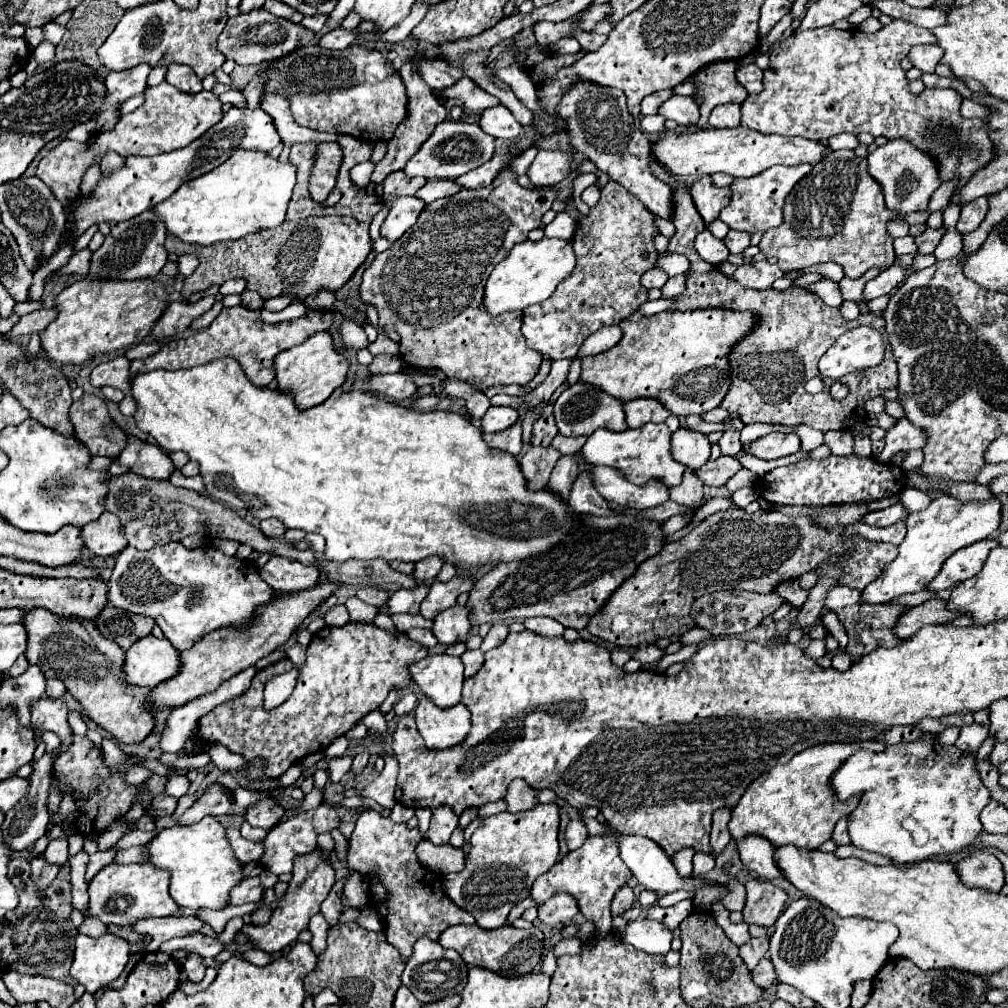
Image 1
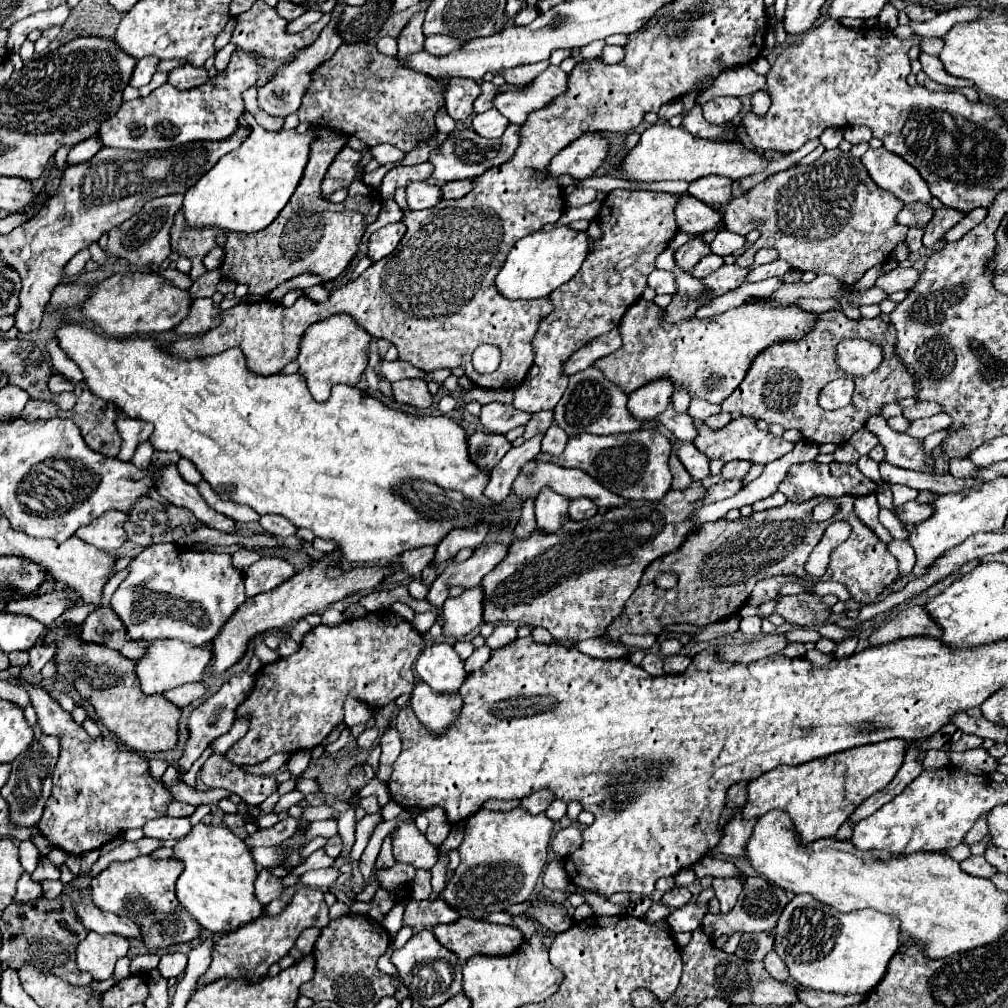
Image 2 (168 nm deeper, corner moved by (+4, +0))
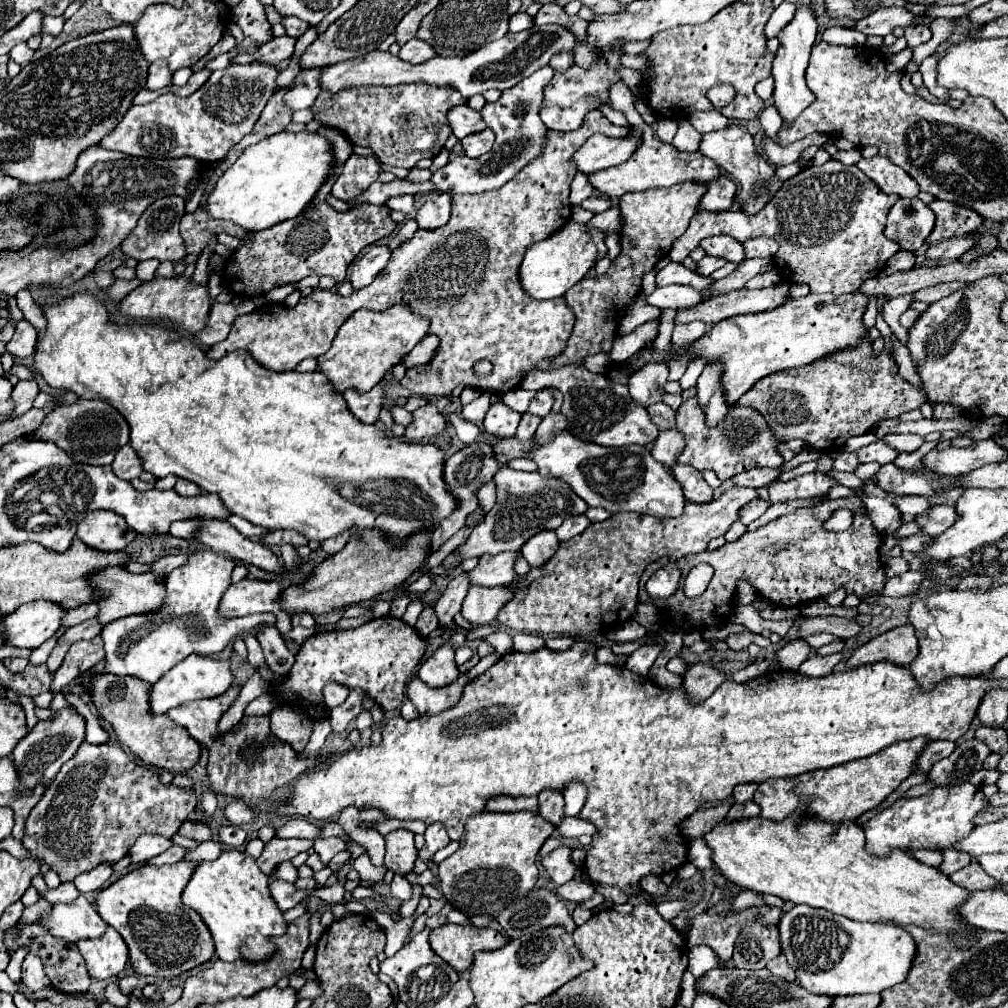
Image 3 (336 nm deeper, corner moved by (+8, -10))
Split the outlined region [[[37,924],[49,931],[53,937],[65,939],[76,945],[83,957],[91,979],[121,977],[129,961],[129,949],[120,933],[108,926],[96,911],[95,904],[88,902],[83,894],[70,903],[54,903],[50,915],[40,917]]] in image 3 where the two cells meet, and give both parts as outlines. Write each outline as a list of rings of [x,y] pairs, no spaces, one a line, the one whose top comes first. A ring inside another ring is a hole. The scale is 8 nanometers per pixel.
[[[83,894],[70,903],[54,903],[50,915],[40,917],[37,924],[53,937],[75,944],[80,938],[100,937],[108,924],[96,911],[95,904],[88,902]]]
[[[112,926],[100,937],[80,938],[75,942],[91,979],[121,977],[129,961],[129,949]]]

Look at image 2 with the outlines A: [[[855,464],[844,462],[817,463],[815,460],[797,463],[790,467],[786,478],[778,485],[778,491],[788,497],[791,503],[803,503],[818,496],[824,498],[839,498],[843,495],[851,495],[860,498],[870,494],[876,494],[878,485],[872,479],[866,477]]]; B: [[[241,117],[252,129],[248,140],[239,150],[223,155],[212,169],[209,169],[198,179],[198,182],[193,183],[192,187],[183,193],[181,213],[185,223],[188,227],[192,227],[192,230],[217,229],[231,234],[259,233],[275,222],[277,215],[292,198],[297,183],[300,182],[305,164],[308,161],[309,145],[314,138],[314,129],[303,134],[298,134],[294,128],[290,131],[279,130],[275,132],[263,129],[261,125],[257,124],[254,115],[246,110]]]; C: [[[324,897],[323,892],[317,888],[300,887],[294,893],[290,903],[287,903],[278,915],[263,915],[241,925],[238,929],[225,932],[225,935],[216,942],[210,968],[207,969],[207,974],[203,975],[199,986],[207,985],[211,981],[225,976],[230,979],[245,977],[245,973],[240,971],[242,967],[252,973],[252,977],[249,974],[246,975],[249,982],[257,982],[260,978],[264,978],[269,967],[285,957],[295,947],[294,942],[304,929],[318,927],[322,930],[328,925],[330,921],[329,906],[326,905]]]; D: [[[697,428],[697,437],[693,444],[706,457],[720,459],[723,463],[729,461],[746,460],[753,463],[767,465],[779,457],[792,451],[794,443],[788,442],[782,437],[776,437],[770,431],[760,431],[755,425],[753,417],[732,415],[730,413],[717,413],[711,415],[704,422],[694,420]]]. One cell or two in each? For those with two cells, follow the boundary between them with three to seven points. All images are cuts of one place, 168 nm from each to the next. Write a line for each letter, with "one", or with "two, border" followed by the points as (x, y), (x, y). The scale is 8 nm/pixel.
A: one
B: one
C: one
D: two, border (734, 416), (725, 426), (717, 430), (710, 429), (702, 424)

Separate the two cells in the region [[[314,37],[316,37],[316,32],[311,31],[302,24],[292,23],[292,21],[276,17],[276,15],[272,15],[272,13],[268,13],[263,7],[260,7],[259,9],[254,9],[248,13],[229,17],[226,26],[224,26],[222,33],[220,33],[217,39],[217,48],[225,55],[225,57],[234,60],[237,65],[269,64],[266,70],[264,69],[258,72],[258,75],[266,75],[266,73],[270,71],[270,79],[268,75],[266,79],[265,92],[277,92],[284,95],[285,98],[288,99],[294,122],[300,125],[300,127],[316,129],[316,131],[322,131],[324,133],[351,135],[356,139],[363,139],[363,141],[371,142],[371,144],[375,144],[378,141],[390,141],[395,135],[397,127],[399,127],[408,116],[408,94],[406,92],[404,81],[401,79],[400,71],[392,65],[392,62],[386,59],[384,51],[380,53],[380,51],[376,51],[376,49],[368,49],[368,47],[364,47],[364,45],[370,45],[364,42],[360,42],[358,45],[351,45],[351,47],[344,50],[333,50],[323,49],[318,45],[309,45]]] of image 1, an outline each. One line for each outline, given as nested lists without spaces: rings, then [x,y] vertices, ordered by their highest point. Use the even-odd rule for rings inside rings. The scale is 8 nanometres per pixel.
[[[260,7],[248,13],[229,17],[217,39],[217,48],[225,57],[234,60],[237,65],[261,65],[269,64],[294,52],[299,47],[309,45],[314,37],[316,37],[316,32],[302,24],[276,17]]]
[[[360,42],[360,44],[351,45],[351,47],[344,50],[333,50],[323,49],[318,45],[306,45],[305,47],[299,47],[294,50],[294,52],[285,55],[285,57],[269,63],[266,70],[260,70],[258,75],[266,75],[266,73],[270,71],[270,79],[268,75],[266,79],[265,92],[277,92],[284,95],[285,98],[288,99],[294,122],[300,125],[300,127],[316,129],[316,131],[322,131],[324,133],[351,135],[356,139],[363,139],[363,141],[371,142],[371,144],[375,144],[378,141],[387,142],[392,139],[397,127],[399,127],[408,116],[408,94],[406,92],[404,81],[401,79],[400,71],[392,65],[392,62],[386,59],[384,51],[380,53],[380,51],[376,51],[376,49],[368,49],[368,47],[364,47],[364,45],[370,46],[364,42]]]

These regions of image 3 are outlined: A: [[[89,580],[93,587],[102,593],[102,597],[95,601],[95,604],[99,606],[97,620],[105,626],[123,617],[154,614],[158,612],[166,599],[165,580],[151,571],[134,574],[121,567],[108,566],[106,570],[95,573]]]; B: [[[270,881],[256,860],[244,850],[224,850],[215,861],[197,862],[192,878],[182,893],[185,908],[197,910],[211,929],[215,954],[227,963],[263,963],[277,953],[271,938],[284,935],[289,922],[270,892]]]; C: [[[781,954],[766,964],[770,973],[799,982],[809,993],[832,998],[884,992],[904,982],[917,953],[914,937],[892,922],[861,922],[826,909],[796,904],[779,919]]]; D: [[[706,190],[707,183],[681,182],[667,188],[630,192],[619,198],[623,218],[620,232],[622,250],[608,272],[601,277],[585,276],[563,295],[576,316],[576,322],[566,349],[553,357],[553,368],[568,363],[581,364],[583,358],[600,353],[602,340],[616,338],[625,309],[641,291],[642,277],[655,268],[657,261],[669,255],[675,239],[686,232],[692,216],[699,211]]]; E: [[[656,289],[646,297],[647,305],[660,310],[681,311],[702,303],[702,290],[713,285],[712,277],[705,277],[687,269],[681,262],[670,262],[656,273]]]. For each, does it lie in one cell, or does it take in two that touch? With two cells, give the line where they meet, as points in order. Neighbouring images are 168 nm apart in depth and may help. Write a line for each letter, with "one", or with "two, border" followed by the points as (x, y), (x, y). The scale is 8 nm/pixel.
A: one
B: one
C: two, border (781, 954), (794, 970), (796, 980)
D: one
E: two, border (657, 287), (675, 283), (688, 284), (701, 291)

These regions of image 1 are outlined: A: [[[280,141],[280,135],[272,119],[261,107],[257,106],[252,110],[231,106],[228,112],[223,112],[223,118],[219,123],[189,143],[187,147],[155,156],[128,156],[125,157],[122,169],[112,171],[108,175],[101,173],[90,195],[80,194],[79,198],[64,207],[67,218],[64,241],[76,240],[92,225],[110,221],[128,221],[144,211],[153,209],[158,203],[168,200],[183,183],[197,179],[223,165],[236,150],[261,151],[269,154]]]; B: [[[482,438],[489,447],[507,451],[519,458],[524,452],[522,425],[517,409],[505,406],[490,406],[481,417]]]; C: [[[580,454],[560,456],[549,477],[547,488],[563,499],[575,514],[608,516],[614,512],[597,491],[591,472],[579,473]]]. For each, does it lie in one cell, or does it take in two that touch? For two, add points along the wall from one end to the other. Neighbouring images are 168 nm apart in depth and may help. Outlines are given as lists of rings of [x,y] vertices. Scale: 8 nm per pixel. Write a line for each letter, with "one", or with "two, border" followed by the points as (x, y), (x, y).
A: one
B: two, border (518, 422), (516, 421), (503, 430), (483, 433)
C: two, border (579, 473), (572, 481), (567, 502)

